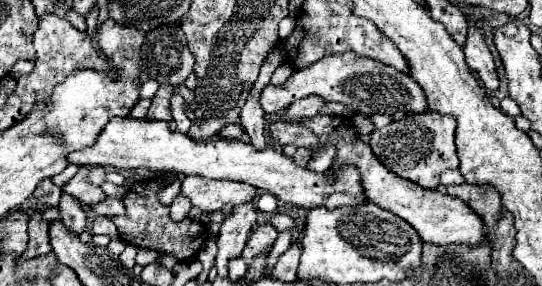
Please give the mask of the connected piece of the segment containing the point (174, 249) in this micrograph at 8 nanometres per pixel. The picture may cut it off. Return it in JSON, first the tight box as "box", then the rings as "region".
{"box":[110,179,208,261],"region":[[[158,179],[134,183],[132,189],[122,199],[126,213],[120,217],[110,217],[110,221],[116,225],[120,237],[124,237],[128,243],[132,243],[136,247],[154,249],[164,255],[174,255],[176,261],[186,261],[190,257],[196,257],[198,251],[204,247],[206,237],[208,237],[208,229],[202,221],[192,221],[188,217],[182,221],[170,219],[170,207],[162,205],[158,199],[160,189],[164,189],[170,183],[172,181],[158,181]]]}

